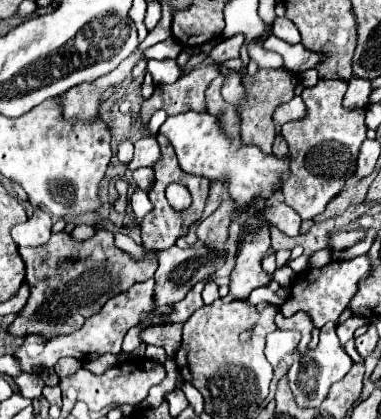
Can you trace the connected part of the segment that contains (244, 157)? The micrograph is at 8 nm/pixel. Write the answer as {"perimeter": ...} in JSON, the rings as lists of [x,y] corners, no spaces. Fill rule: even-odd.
{"perimeter":[[[185,112],[185,114],[171,116],[163,122],[159,134],[163,134],[175,148],[179,166],[183,168],[183,172],[201,174],[211,182],[219,178],[227,178],[229,194],[237,200],[241,208],[247,208],[255,200],[259,200],[259,194],[263,188],[273,188],[277,180],[285,182],[289,178],[289,158],[285,160],[275,158],[273,154],[267,156],[255,146],[243,146],[241,140],[229,140],[225,132],[219,128],[217,118],[211,114]],[[219,166],[221,166],[221,172],[219,172]]]}

